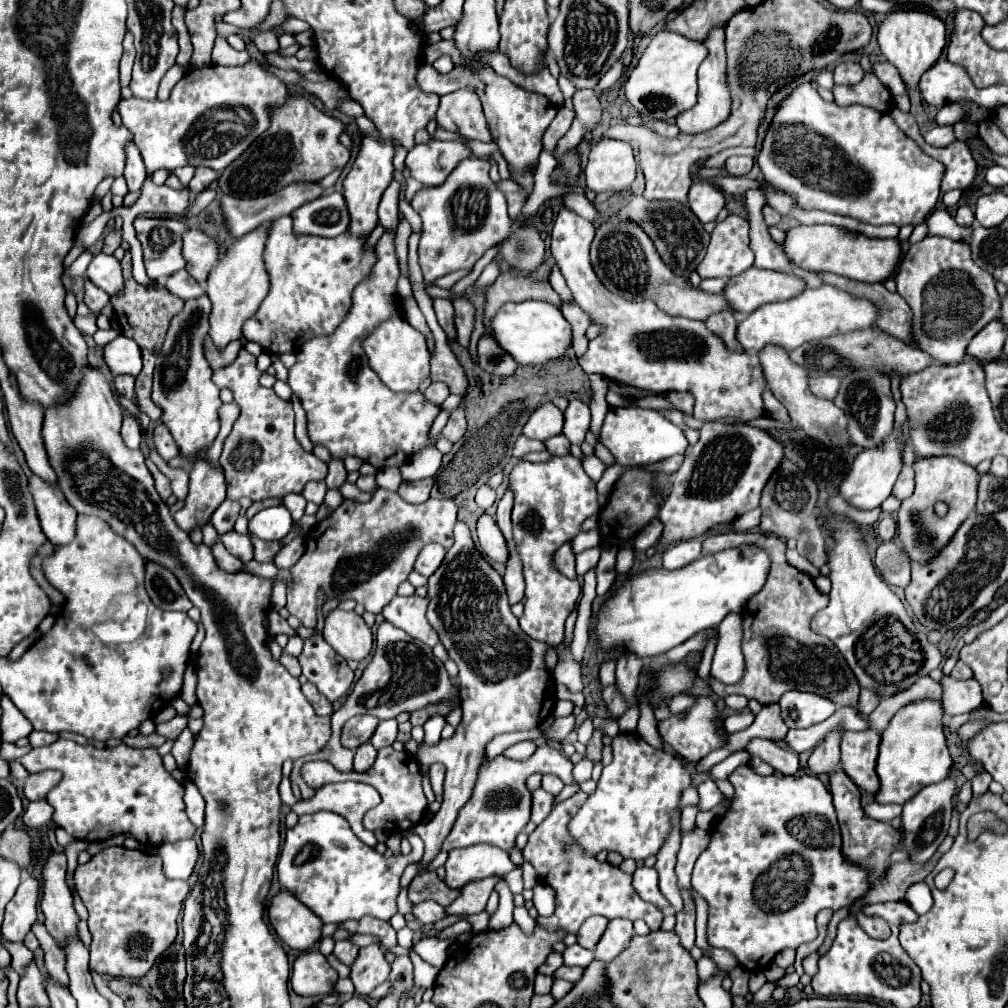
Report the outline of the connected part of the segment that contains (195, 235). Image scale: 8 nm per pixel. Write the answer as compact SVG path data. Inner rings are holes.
M189 230L183 240L183 254L187 260L187 272L199 282L205 284L209 270L219 260L219 242L209 238L201 230Z

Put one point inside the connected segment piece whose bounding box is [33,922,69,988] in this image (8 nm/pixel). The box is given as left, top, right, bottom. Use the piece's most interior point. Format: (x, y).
(54, 960)

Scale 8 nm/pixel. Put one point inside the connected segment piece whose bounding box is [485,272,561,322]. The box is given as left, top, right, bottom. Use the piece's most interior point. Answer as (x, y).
(507, 288)

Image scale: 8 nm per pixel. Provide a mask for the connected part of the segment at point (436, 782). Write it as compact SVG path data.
M431 764L431 768L429 768L429 780L431 780L435 796L443 794L443 776L445 776L443 764Z

